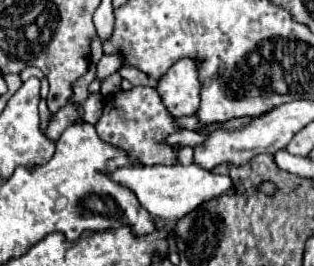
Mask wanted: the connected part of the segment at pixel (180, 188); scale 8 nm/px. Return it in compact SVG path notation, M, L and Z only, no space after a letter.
M195 163L183 167L183 165L153 165L153 167L125 167L109 173L113 181L129 187L139 203L155 217L163 219L167 223L175 223L177 219L185 217L189 211L195 211L201 203L207 203L209 199L219 199L221 195L233 195L235 183L231 175L217 175L211 171L205 171L197 167Z

